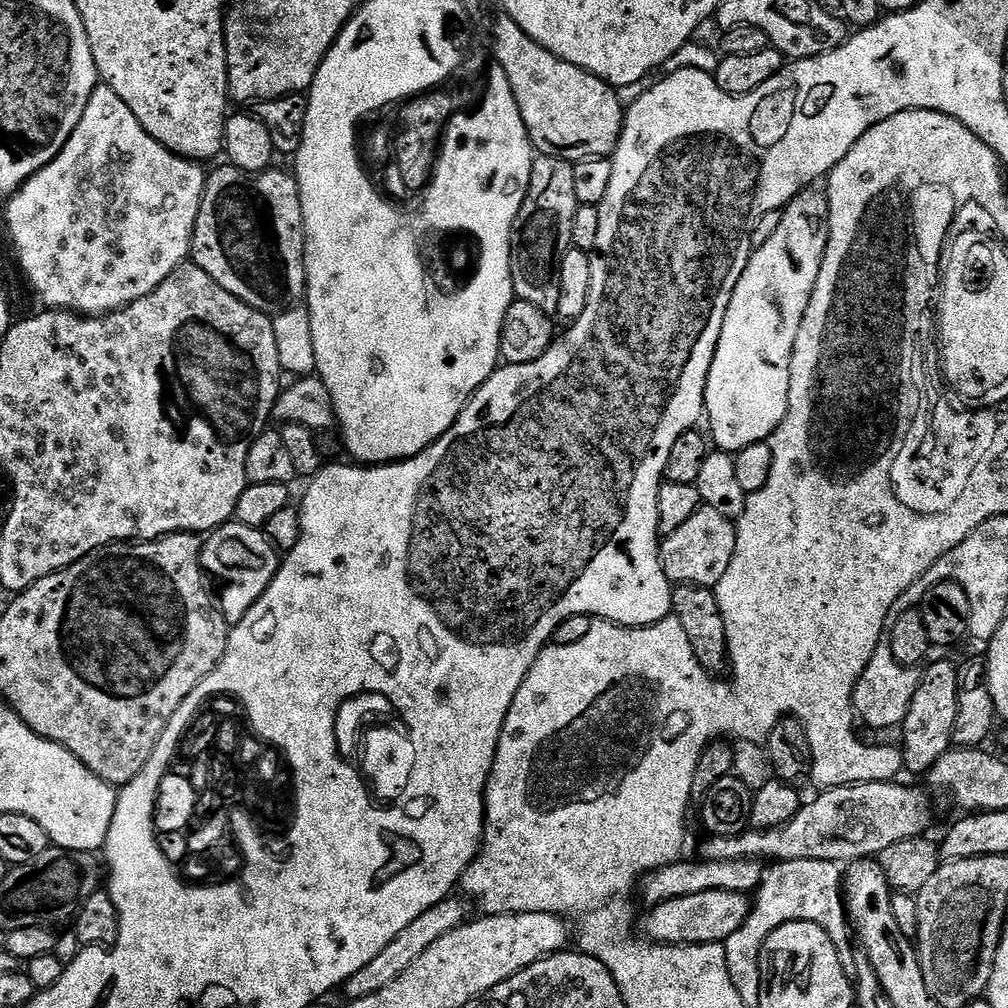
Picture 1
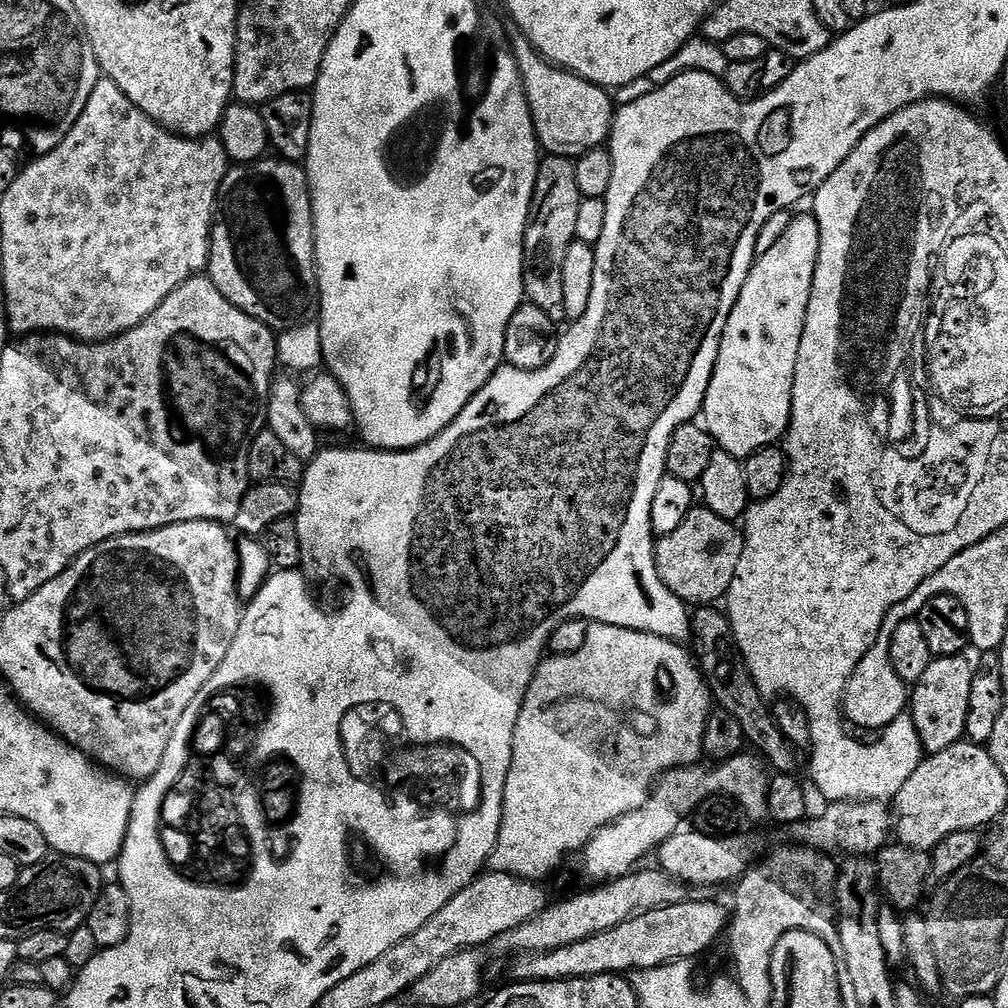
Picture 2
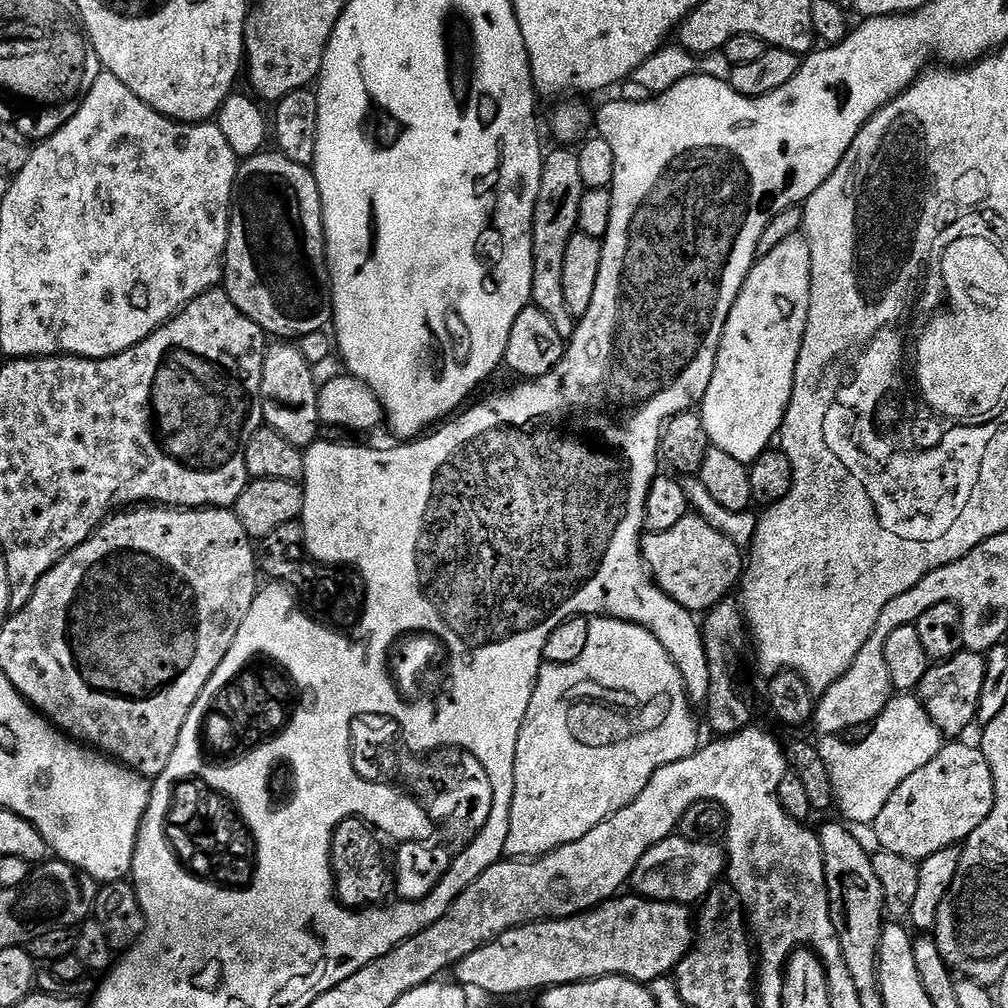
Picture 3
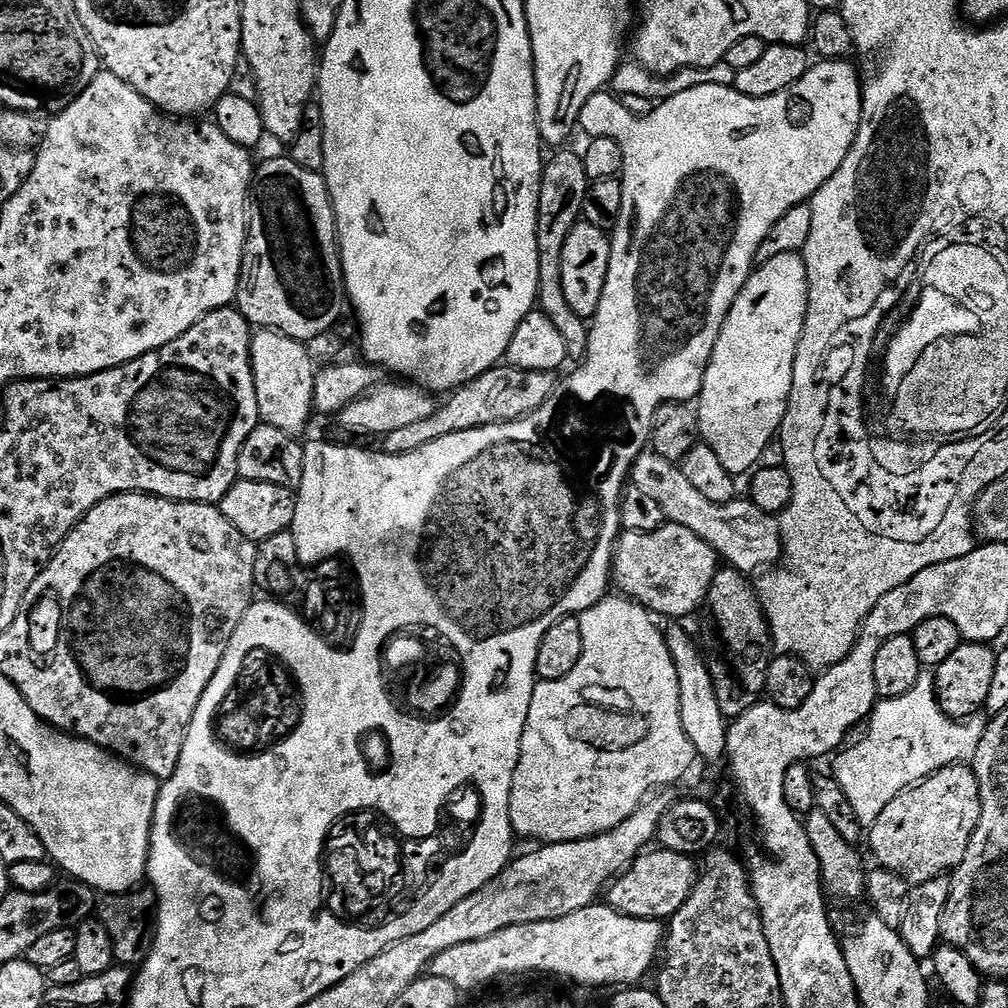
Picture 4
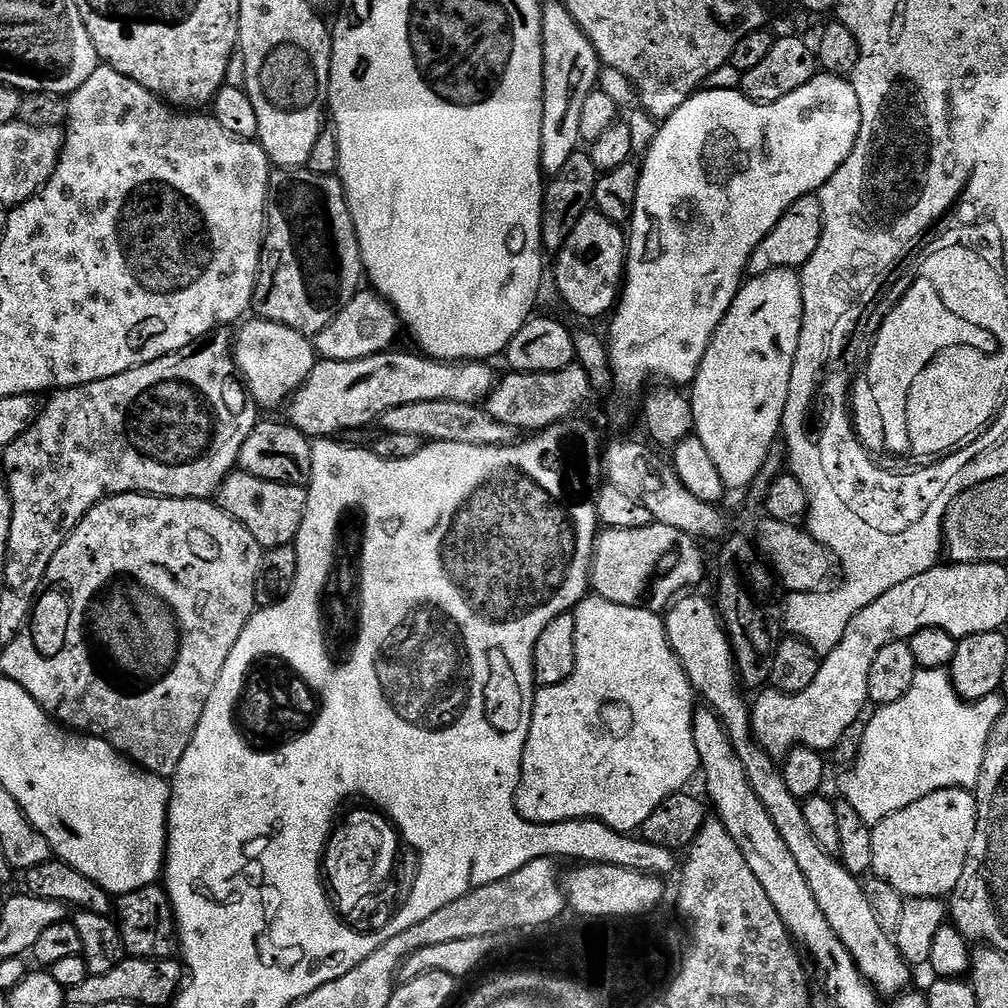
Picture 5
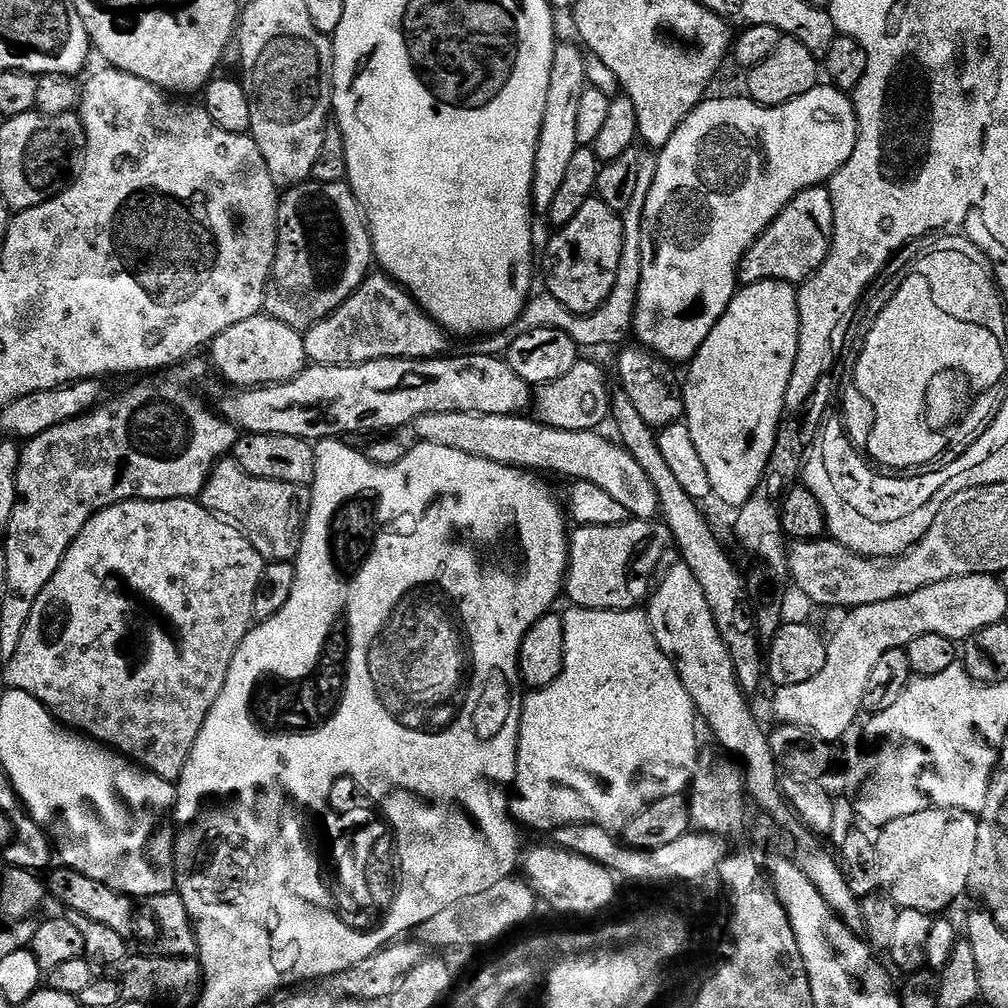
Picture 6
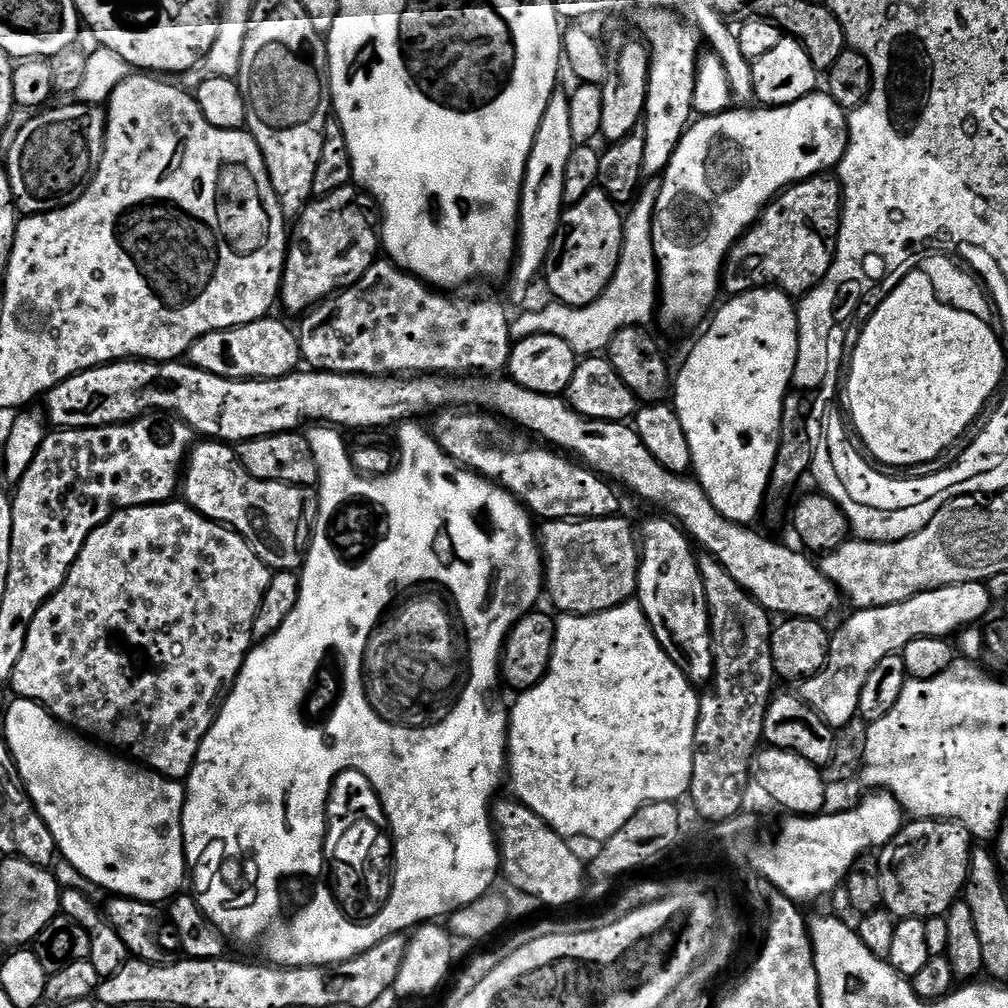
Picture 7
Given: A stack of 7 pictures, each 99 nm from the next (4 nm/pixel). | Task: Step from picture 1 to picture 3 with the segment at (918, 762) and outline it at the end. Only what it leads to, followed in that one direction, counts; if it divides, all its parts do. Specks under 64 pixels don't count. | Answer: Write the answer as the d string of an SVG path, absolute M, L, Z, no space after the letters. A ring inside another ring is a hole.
M975 650L954 654L954 658L933 663L926 678L922 678L918 695L924 703L930 722L934 722L941 737L960 738L971 724L977 723L978 698L982 698L982 678L986 674L984 656Z

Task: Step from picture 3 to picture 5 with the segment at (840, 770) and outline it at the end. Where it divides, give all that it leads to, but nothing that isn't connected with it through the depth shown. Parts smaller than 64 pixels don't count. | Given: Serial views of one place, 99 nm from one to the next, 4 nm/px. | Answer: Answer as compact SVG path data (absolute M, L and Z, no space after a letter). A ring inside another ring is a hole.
M922 668L917 670L914 674L914 686L910 686L910 690L906 690L906 694L902 694L902 698L898 698L898 702L890 702L889 704L877 707L875 709L876 713L874 713L872 717L870 717L871 715L867 717L858 758L855 764L851 765L851 767L843 773L843 776L845 775L843 795L850 802L850 806L854 806L854 810L858 810L860 817L862 817L869 826L875 826L878 821L884 820L890 814L894 814L898 810L902 810L906 806L918 802L918 798L926 798L926 794L934 794L938 790L946 790L947 788L975 789L978 778L982 774L980 758L986 754L986 746L990 742L990 734L994 730L994 726L1006 712L1002 697L1003 695L997 694L971 702L961 700L960 695L954 690L952 677L948 668Z

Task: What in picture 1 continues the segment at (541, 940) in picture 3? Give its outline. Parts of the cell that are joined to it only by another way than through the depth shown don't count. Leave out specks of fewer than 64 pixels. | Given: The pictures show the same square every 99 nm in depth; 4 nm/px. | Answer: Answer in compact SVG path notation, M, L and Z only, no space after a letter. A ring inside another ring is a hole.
M706 890L664 900L647 909L643 935L657 944L718 944L728 940L746 922L752 905L753 901L745 893L730 890Z

